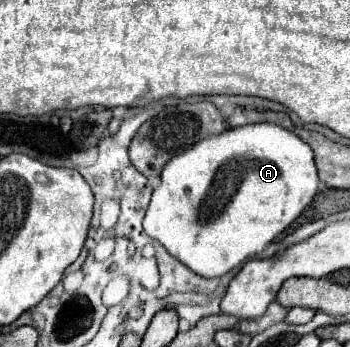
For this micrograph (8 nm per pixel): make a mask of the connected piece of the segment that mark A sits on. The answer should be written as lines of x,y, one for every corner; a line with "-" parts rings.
267,122
229,128
217,136
199,140
167,162
161,172
161,184
153,190
143,228
195,274
219,278
247,262
247,258
263,252
311,204
317,190
319,174
315,170
313,150
299,136

